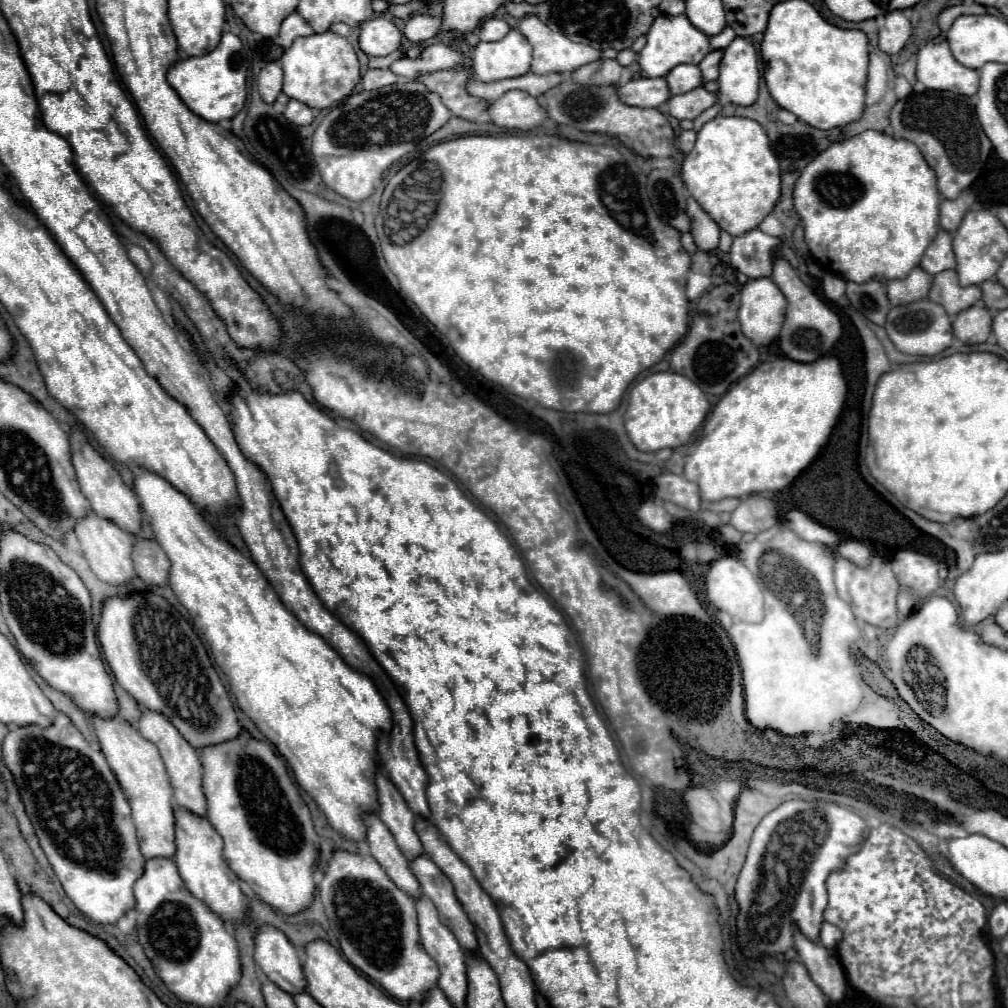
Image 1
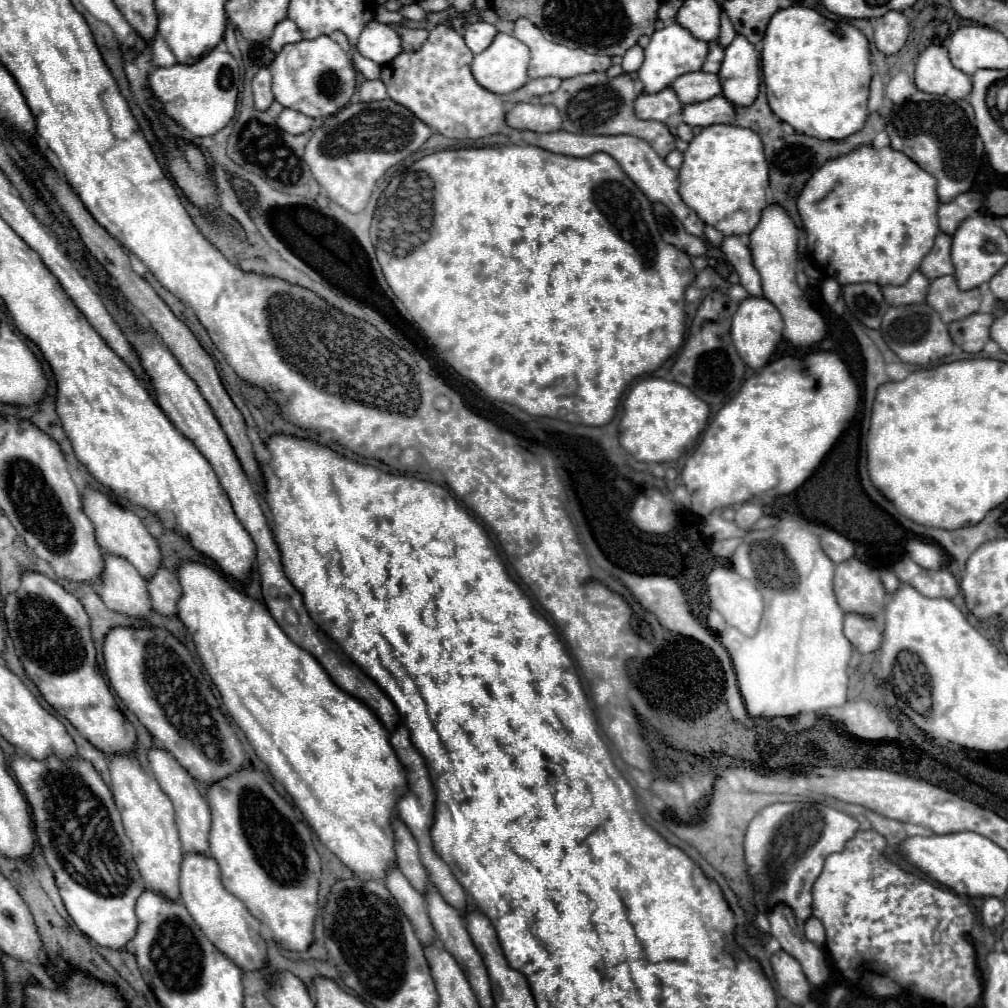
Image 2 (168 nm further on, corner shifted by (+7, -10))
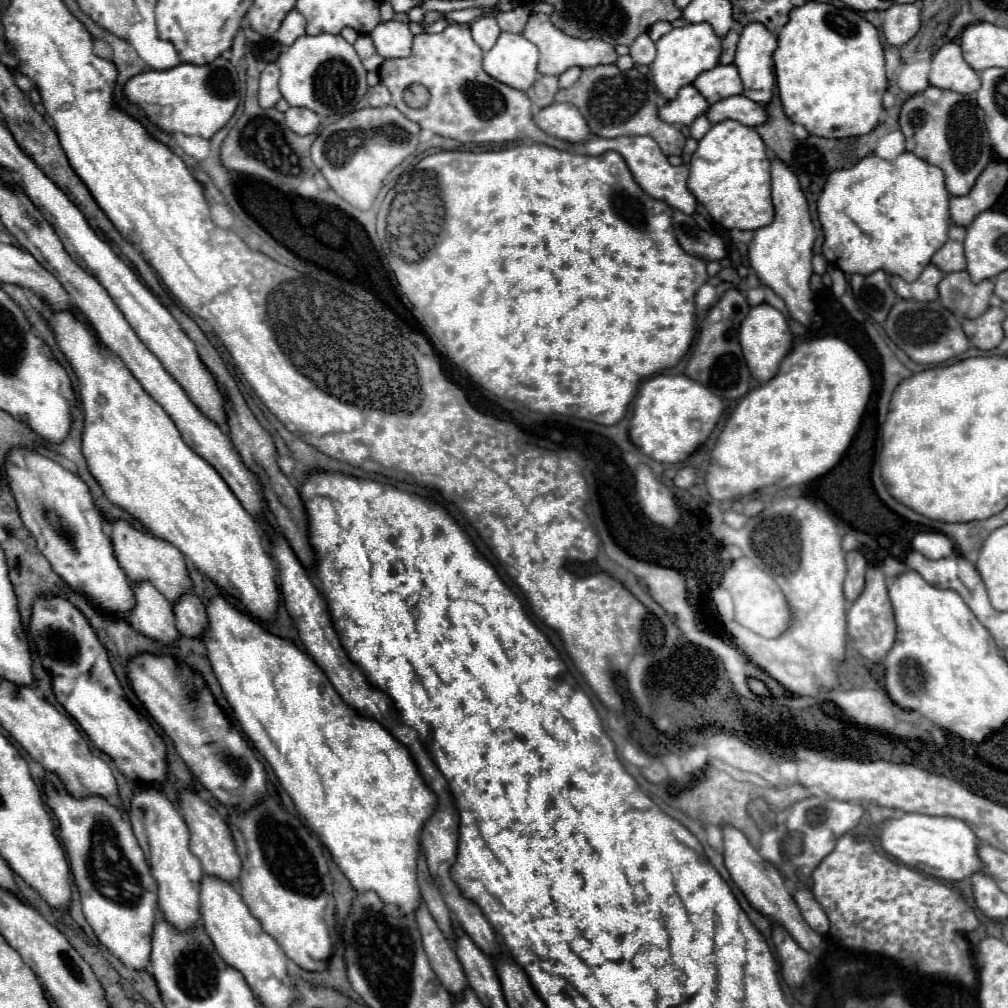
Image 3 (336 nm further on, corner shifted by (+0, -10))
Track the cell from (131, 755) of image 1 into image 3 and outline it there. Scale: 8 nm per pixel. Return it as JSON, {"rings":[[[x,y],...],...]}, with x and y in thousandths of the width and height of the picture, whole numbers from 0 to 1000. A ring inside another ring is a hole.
{"rings":[[[142,782],[134,786],[128,813],[132,819],[132,827],[150,859],[150,867],[156,875],[158,887],[158,903],[162,905],[166,915],[172,915],[176,923],[184,923],[184,919],[191,919],[197,915],[197,881],[199,881],[199,855],[188,843],[188,821],[184,813],[176,806],[176,802],[166,794],[166,790],[154,782]]]}

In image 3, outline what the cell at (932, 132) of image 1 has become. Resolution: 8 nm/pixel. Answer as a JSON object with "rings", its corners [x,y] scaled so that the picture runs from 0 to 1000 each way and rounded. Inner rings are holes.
{"rings":[[[922,85],[918,91],[904,95],[896,103],[892,125],[898,133],[900,151],[932,165],[938,171],[938,185],[945,194],[957,194],[983,159],[985,147],[977,127],[977,113],[959,93]]]}

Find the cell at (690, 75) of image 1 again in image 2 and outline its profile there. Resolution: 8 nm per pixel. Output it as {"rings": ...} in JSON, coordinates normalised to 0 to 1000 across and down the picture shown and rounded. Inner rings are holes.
{"rings":[[[685,71],[671,77],[667,89],[673,93],[673,99],[677,103],[688,103],[714,93],[714,79],[710,73]]]}

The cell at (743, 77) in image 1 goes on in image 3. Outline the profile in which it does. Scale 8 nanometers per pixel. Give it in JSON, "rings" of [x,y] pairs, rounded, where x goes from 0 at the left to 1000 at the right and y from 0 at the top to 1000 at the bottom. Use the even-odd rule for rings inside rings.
{"rings":[[[753,22],[739,26],[731,44],[729,65],[733,67],[739,85],[737,93],[755,103],[761,103],[767,95],[769,48],[771,48],[771,36]]]}

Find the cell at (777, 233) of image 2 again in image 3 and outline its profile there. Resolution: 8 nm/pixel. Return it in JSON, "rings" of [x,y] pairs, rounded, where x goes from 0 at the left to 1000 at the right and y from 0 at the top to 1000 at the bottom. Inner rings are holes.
{"rings":[[[773,157],[765,159],[765,188],[769,218],[763,224],[757,224],[749,230],[743,242],[743,262],[749,268],[753,280],[763,284],[771,294],[779,298],[781,308],[791,319],[795,319],[801,325],[811,325],[814,321],[814,315],[809,312],[809,302],[805,298],[803,286],[803,276],[807,272],[805,256],[809,242],[809,226],[805,220],[801,196],[793,185],[791,175]]]}

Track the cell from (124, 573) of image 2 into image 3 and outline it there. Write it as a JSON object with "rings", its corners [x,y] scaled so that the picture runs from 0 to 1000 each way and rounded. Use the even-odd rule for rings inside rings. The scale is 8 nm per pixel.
{"rings":[[[148,577],[132,579],[132,585],[136,599],[130,607],[124,609],[126,619],[154,637],[166,641],[176,639],[178,625],[174,621],[172,601],[166,597],[166,593]]]}

